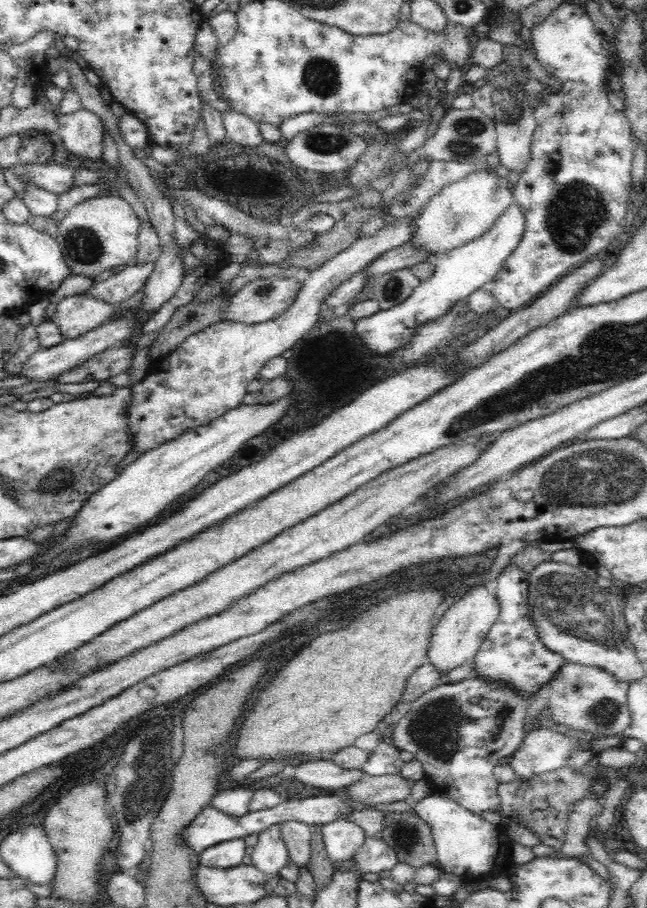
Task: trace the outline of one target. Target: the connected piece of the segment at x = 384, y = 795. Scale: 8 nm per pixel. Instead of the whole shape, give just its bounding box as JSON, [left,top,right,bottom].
[345,774,415,805]

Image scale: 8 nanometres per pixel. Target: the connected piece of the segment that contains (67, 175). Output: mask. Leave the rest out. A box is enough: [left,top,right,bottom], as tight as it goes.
[3,162,74,195]

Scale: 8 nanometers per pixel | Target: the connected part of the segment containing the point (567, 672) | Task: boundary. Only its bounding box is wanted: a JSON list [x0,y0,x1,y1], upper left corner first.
[545,660,630,739]

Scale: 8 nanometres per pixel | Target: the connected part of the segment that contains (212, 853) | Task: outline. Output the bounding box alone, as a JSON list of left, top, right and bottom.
[199,838,246,868]

